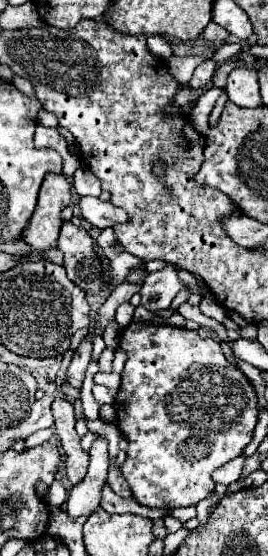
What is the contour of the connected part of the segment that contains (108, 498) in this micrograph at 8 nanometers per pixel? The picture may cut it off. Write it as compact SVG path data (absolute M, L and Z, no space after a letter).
M109 484L103 486L101 508L103 508L107 514L133 512L133 514L139 514L139 516L145 516L145 518L165 518L165 516L167 516L167 510L157 510L157 508L141 506L133 496L131 496L131 498L121 498L121 496L117 496L117 494L109 488Z

